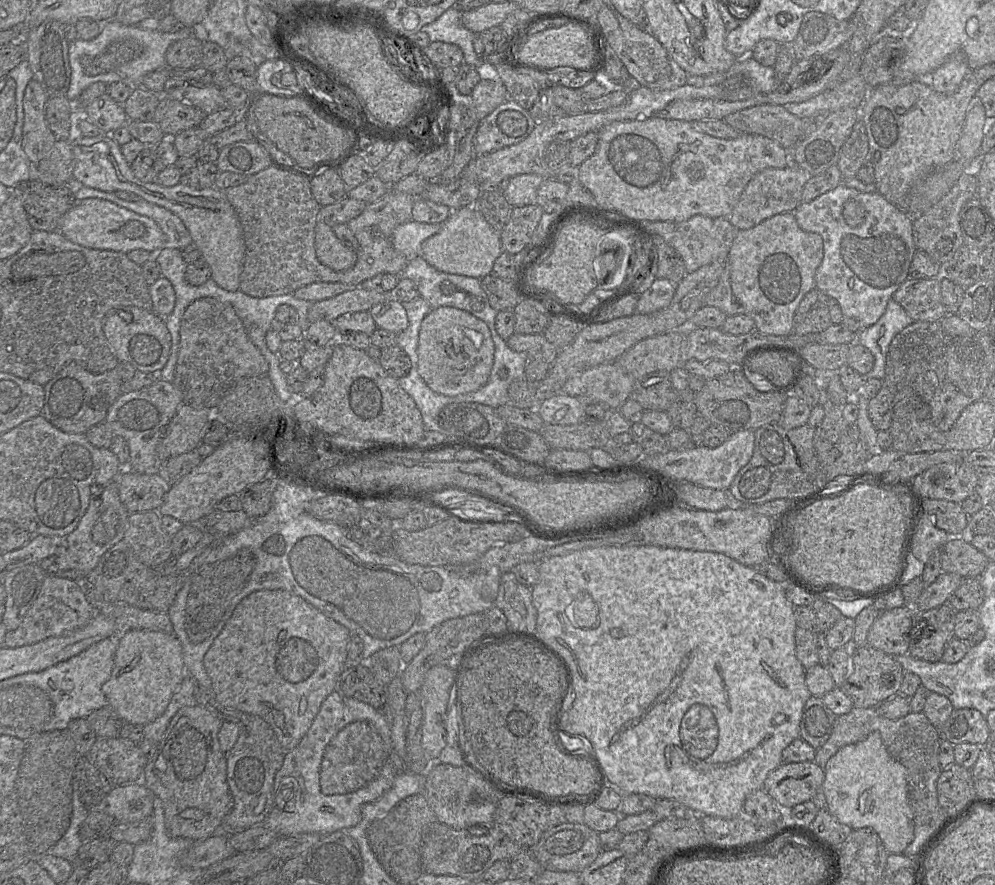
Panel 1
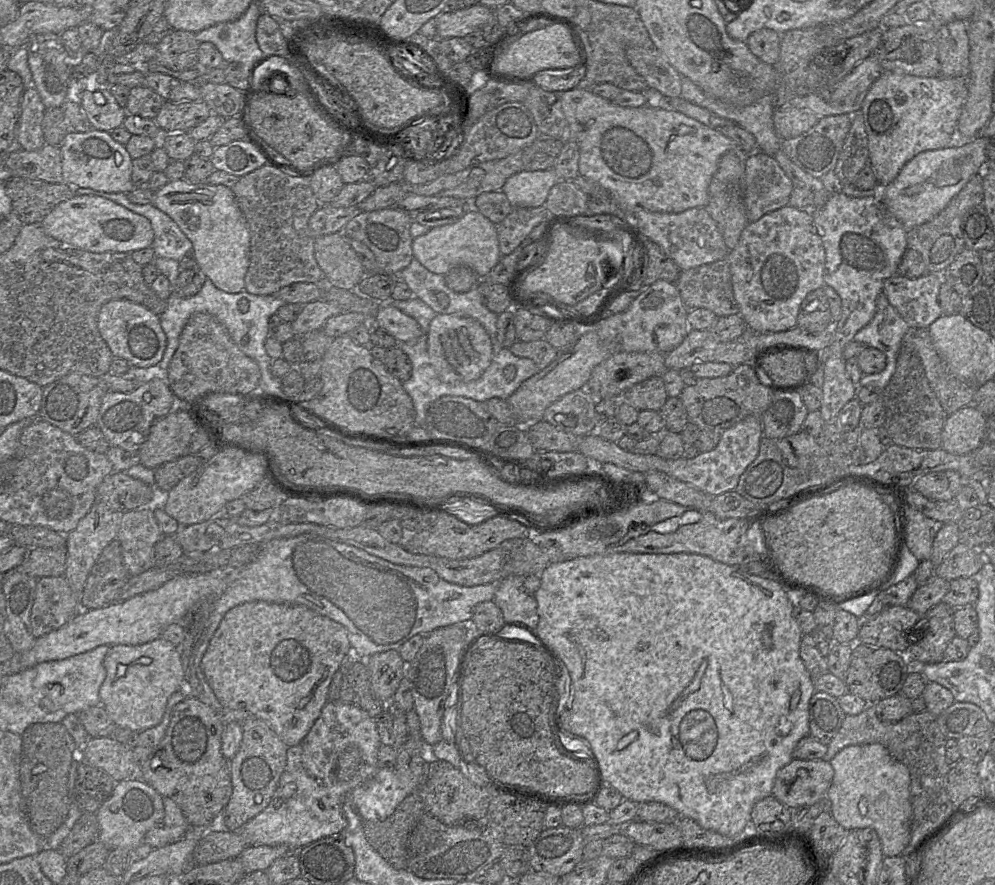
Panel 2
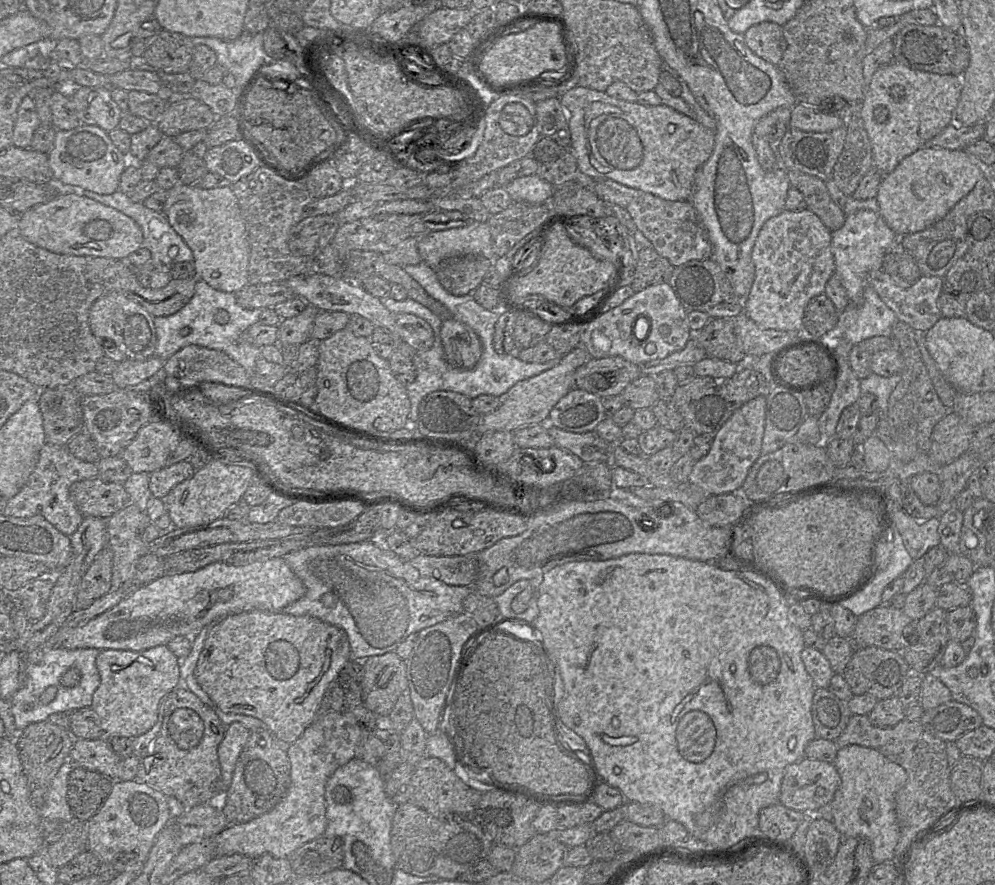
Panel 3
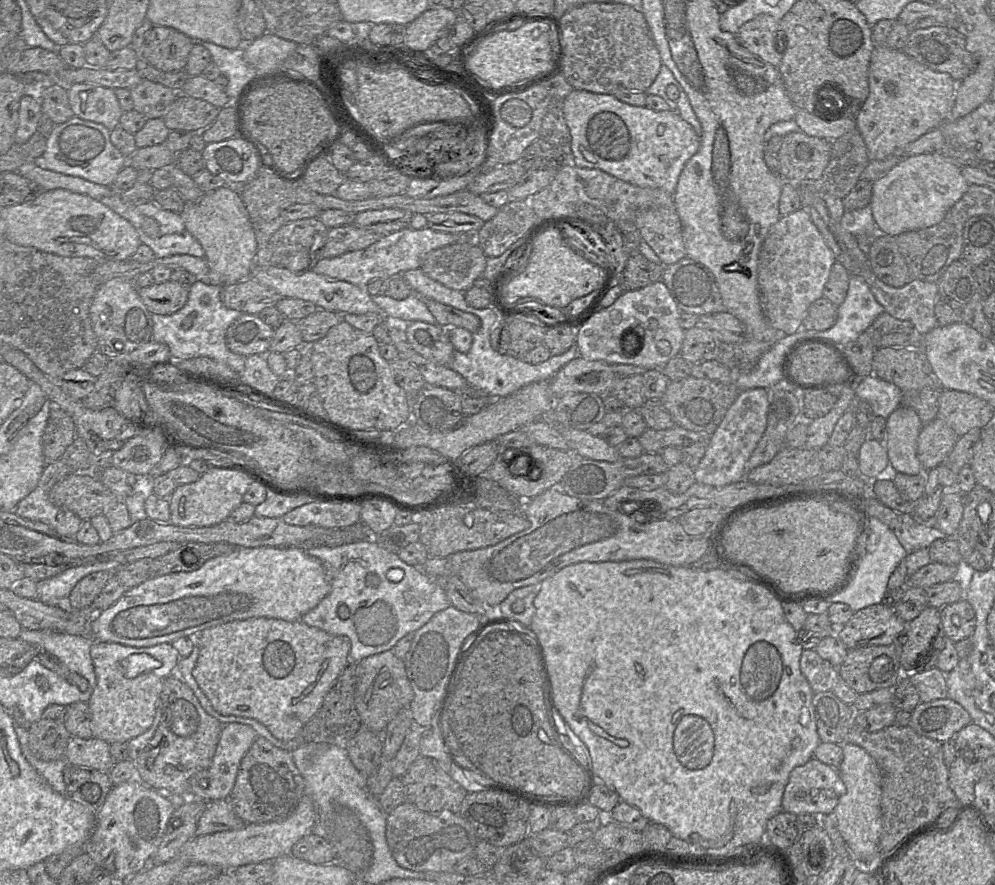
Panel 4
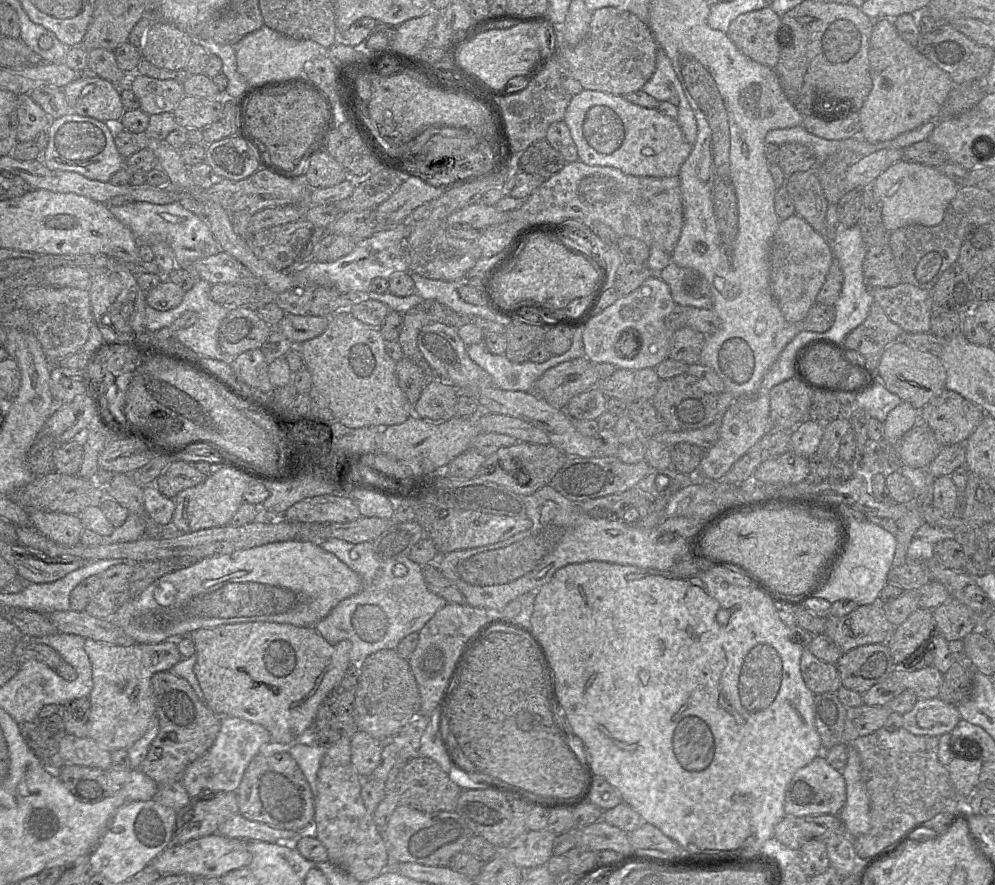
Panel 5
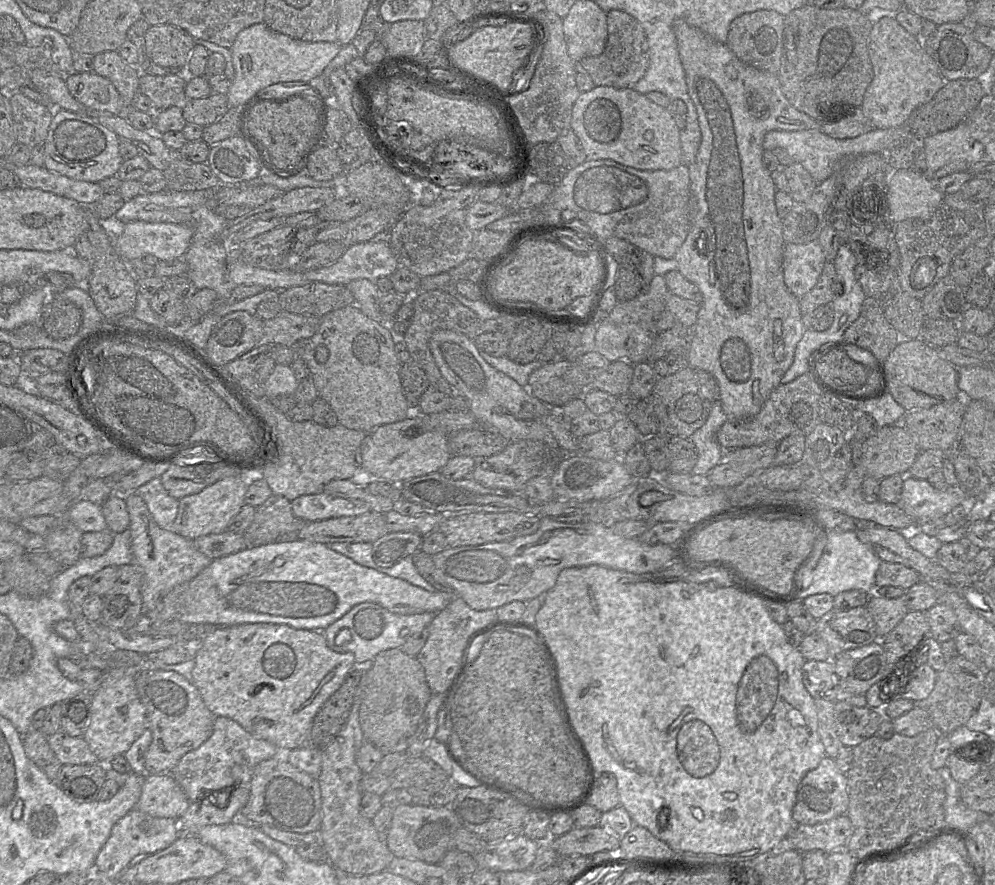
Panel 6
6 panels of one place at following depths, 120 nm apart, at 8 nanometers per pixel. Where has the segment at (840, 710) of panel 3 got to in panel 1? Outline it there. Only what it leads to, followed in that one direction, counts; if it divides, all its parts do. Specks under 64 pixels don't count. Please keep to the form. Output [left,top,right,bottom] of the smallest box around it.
[799,695,837,749]

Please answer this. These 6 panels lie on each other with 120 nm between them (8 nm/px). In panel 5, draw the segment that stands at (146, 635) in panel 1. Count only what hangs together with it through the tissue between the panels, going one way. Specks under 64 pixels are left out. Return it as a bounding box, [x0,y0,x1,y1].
[85,639,182,752]

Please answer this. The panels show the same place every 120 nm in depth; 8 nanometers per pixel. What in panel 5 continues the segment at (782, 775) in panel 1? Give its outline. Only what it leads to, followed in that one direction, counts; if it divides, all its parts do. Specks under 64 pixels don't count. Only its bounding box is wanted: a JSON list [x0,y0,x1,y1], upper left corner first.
[784,753,846,816]

